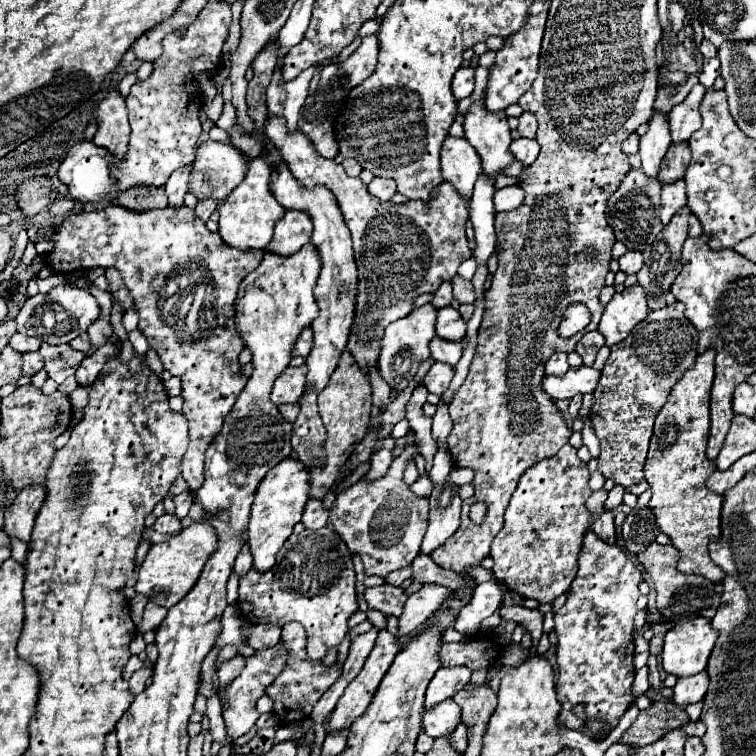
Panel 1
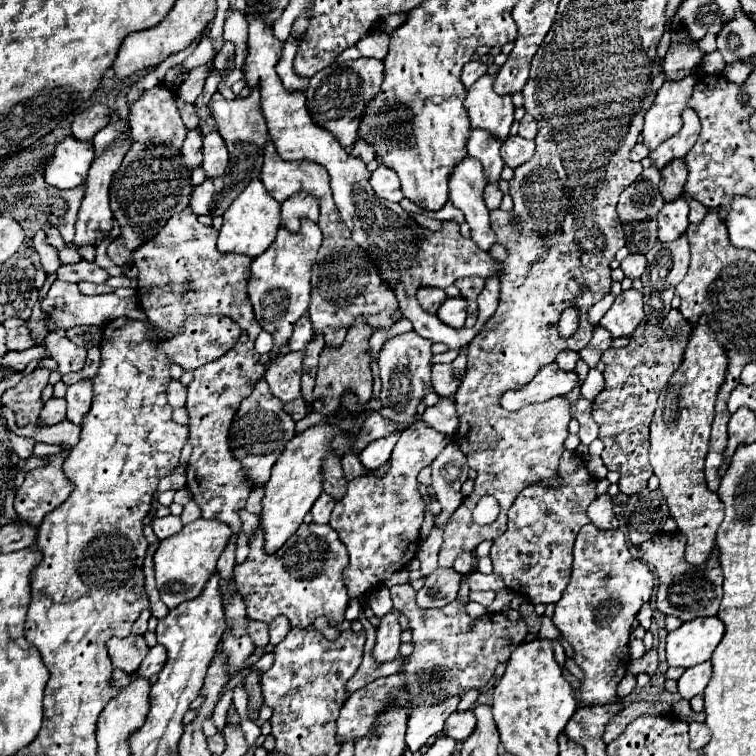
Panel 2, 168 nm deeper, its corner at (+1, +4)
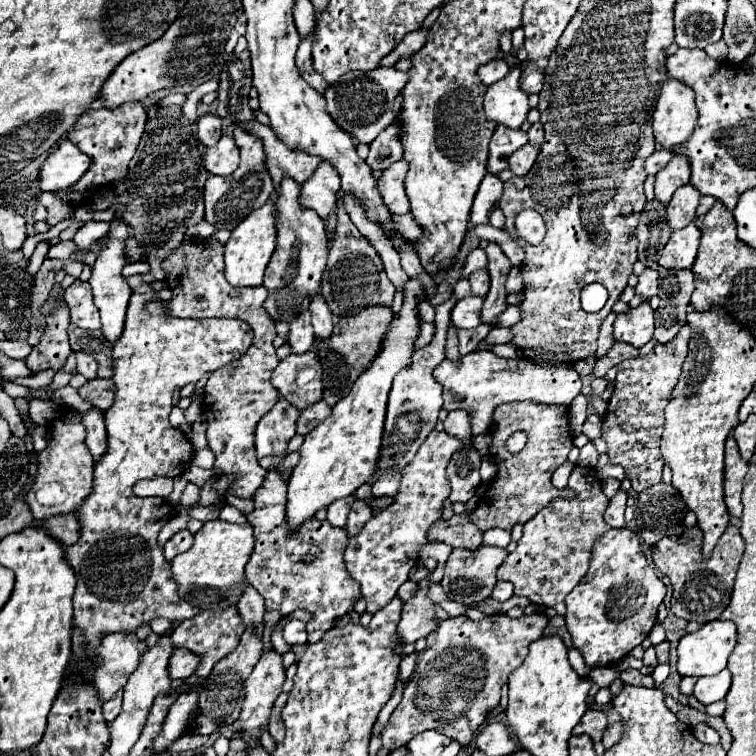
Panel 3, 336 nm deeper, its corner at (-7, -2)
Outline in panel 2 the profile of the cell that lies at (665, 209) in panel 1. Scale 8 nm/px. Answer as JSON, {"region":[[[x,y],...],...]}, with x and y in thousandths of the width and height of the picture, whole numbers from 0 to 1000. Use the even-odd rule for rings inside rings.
{"region":[[[896,262],[896,267],[882,267],[872,283],[872,317],[890,320],[901,315],[911,299],[909,283],[911,272],[903,262]]]}

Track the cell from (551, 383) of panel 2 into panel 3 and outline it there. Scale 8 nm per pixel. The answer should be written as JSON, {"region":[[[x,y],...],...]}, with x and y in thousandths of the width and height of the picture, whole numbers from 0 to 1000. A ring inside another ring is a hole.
{"region":[[[649,463],[623,466],[604,479],[586,476],[573,497],[586,508],[586,540],[589,542],[615,542],[626,545],[626,577],[639,574],[652,550],[652,540],[665,532],[710,532],[710,534],[745,534],[753,537],[758,526],[769,519],[769,500],[758,481],[731,481],[731,479],[700,479],[692,474],[668,476],[655,471]]]}

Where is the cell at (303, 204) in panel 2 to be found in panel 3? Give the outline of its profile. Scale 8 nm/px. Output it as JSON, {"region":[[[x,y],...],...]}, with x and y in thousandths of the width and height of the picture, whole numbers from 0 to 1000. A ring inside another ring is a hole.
{"region":[[[427,214],[419,228],[398,246],[396,270],[411,275],[430,294],[438,278],[443,275],[443,259],[448,254],[448,230],[435,214]]]}

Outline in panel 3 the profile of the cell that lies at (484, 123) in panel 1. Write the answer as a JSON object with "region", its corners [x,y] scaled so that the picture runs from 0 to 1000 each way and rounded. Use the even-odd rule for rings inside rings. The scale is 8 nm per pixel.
{"region":[[[681,90],[663,108],[644,116],[639,127],[642,132],[639,140],[647,161],[684,172],[697,159],[700,138],[697,138],[697,124],[687,116],[687,101],[689,93]]]}

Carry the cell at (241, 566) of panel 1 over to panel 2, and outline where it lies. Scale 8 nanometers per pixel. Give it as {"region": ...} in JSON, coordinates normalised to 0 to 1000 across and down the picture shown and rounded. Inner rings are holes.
{"region":[[[324,672],[319,675],[319,690],[321,690],[321,701],[324,701],[324,706],[327,709],[332,709],[335,704],[337,704],[337,698],[343,696],[343,683],[340,680],[332,680],[332,677],[327,677]]]}

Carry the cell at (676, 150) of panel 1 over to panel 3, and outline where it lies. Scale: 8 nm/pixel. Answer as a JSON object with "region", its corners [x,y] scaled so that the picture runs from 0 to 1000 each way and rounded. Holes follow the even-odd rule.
{"region":[[[903,243],[890,257],[890,265],[882,270],[882,294],[888,304],[906,302],[919,288],[919,275],[925,270],[927,257],[914,243]]]}

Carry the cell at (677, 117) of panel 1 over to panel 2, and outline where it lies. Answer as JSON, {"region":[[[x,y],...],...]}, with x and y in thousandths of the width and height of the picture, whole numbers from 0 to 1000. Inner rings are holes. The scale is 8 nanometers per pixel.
{"region":[[[914,143],[906,146],[903,151],[903,169],[901,175],[896,175],[890,183],[880,185],[869,198],[864,198],[858,204],[858,209],[864,212],[864,220],[869,225],[877,225],[885,214],[896,212],[896,209],[906,209],[906,204],[911,201],[911,196],[917,193],[917,188],[922,185],[922,177],[927,172],[925,161],[922,161],[922,151],[917,151]]]}

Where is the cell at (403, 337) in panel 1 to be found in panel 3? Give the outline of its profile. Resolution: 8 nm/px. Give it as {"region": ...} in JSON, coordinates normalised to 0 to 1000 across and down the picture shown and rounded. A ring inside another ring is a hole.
{"region":[[[599,390],[594,397],[575,407],[575,443],[573,450],[552,460],[544,471],[544,481],[533,487],[520,503],[517,519],[515,519],[515,534],[512,534],[512,558],[509,558],[509,574],[507,574],[507,590],[504,590],[504,606],[501,606],[501,619],[533,619],[538,611],[546,608],[549,598],[554,590],[562,585],[565,574],[575,566],[578,548],[586,537],[583,526],[583,508],[573,500],[573,489],[578,481],[583,481],[590,474],[589,455],[593,430],[595,427],[597,410],[603,402],[604,396]]]}

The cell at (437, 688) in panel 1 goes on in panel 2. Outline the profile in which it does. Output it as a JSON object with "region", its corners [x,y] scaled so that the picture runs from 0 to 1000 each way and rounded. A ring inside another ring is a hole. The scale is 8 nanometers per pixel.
{"region":[[[594,923],[594,929],[583,929],[578,934],[552,934],[541,942],[538,955],[538,987],[544,995],[552,995],[562,981],[581,971],[589,960],[589,952],[599,939],[604,939],[607,923]]]}

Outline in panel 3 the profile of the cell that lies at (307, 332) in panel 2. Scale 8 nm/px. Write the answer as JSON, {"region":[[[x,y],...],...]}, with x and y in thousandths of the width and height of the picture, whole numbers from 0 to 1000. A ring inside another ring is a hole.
{"region":[[[403,413],[393,423],[385,426],[382,455],[390,468],[403,468],[411,463],[414,450],[417,450],[417,444],[414,444],[414,431],[411,431],[411,418],[409,418],[409,413]]]}

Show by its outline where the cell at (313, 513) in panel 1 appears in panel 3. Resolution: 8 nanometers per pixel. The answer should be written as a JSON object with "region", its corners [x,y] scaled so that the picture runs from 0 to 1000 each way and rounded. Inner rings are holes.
{"region":[[[459,656],[459,659],[443,661],[443,664],[433,672],[433,690],[440,693],[440,696],[448,696],[448,698],[456,698],[456,688],[459,688],[459,680],[462,680],[462,675],[464,675],[467,661],[470,661],[470,656]]]}

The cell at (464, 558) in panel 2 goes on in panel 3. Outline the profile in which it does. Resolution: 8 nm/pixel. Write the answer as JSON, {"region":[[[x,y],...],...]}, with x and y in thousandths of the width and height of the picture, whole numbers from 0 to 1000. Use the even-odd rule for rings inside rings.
{"region":[[[602,680],[597,688],[578,688],[570,701],[565,714],[570,717],[589,717],[599,725],[615,725],[615,728],[631,728],[639,717],[639,706],[631,701],[628,693],[623,693],[620,683],[615,680]]]}

